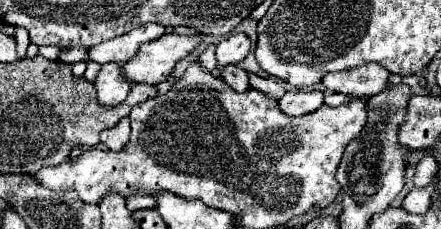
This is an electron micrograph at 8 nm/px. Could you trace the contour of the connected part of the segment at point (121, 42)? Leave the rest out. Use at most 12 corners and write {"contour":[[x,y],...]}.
{"contour":[[159,24],[131,30],[89,48],[99,64],[121,64],[137,52],[139,44],[165,34]]}

